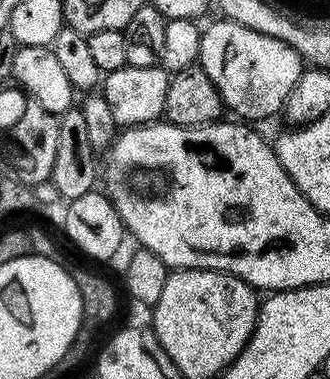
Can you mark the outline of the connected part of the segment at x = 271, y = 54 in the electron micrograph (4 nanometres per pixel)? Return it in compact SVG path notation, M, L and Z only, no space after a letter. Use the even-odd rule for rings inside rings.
M225 20L202 30L200 65L208 72L212 84L216 84L223 107L227 111L235 110L239 114L235 115L242 120L270 118L277 110L279 113L304 69L302 55L287 42Z

